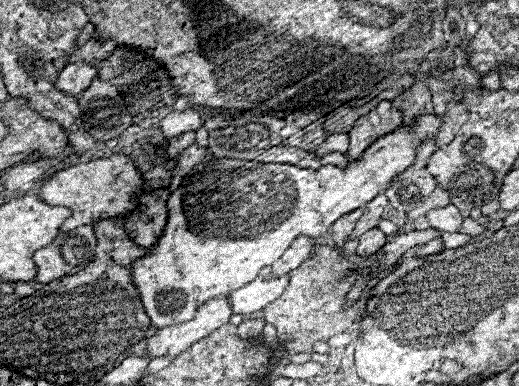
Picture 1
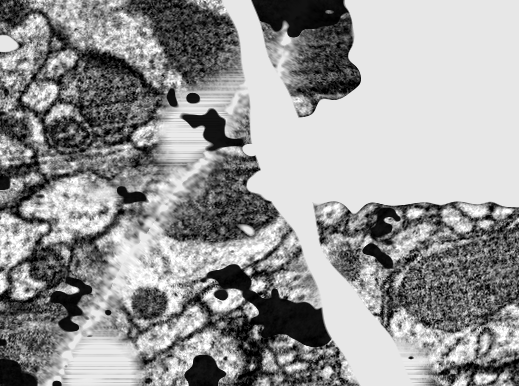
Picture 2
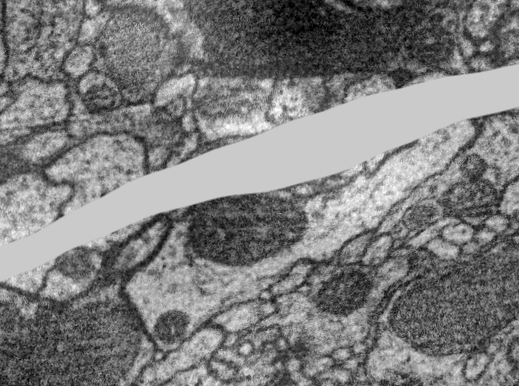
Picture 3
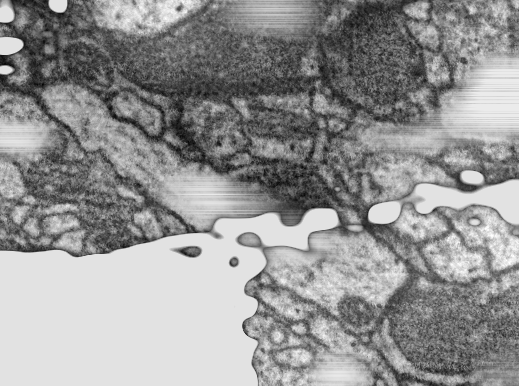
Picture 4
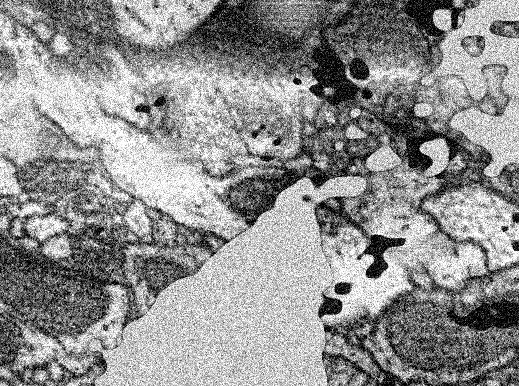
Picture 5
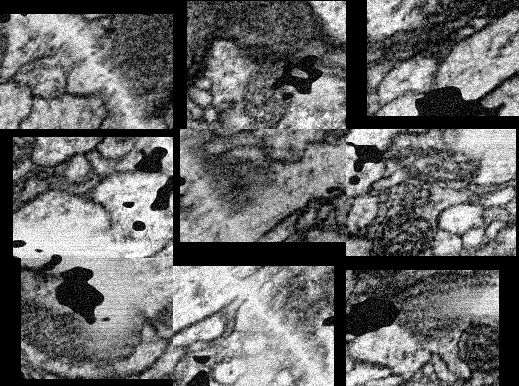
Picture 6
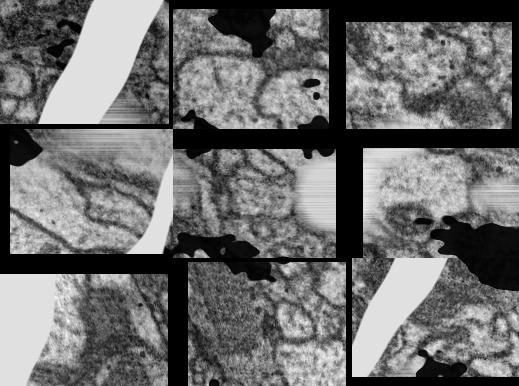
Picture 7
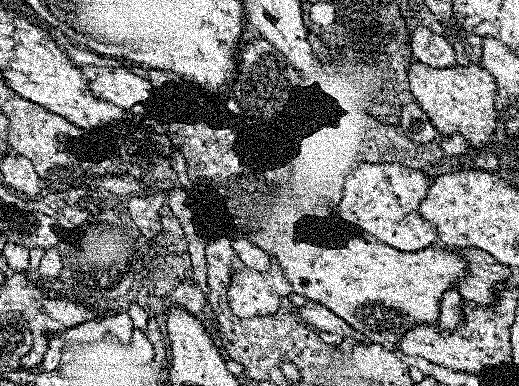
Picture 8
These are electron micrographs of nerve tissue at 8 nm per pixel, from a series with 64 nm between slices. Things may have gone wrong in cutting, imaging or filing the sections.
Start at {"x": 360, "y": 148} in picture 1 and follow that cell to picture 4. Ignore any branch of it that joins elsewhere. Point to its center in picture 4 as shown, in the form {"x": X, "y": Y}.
{"x": 124, "y": 105}

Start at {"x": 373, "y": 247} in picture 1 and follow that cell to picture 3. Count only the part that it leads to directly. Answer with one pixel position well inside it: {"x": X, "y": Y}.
{"x": 378, "y": 252}

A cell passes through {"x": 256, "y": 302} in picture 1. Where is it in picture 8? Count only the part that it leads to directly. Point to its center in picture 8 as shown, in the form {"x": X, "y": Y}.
{"x": 313, "y": 314}

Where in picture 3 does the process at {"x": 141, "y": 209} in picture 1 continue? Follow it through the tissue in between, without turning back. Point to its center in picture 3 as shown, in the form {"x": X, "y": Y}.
{"x": 138, "y": 251}

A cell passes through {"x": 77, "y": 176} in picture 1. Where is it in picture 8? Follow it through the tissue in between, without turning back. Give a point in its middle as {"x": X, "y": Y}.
{"x": 382, "y": 199}

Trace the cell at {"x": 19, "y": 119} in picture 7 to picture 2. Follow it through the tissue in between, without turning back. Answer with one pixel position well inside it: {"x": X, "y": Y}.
{"x": 461, "y": 225}

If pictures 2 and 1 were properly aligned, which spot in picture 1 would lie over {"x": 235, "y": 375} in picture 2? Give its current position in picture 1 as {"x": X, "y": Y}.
{"x": 253, "y": 376}

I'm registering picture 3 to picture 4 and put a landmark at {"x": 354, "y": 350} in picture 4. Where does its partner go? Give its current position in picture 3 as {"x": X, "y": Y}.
{"x": 170, "y": 368}

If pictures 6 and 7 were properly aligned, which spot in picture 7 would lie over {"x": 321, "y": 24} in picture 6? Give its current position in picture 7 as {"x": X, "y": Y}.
{"x": 67, "y": 327}

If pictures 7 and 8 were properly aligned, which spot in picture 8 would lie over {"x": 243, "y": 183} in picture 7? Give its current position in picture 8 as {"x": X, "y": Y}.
{"x": 235, "y": 282}

